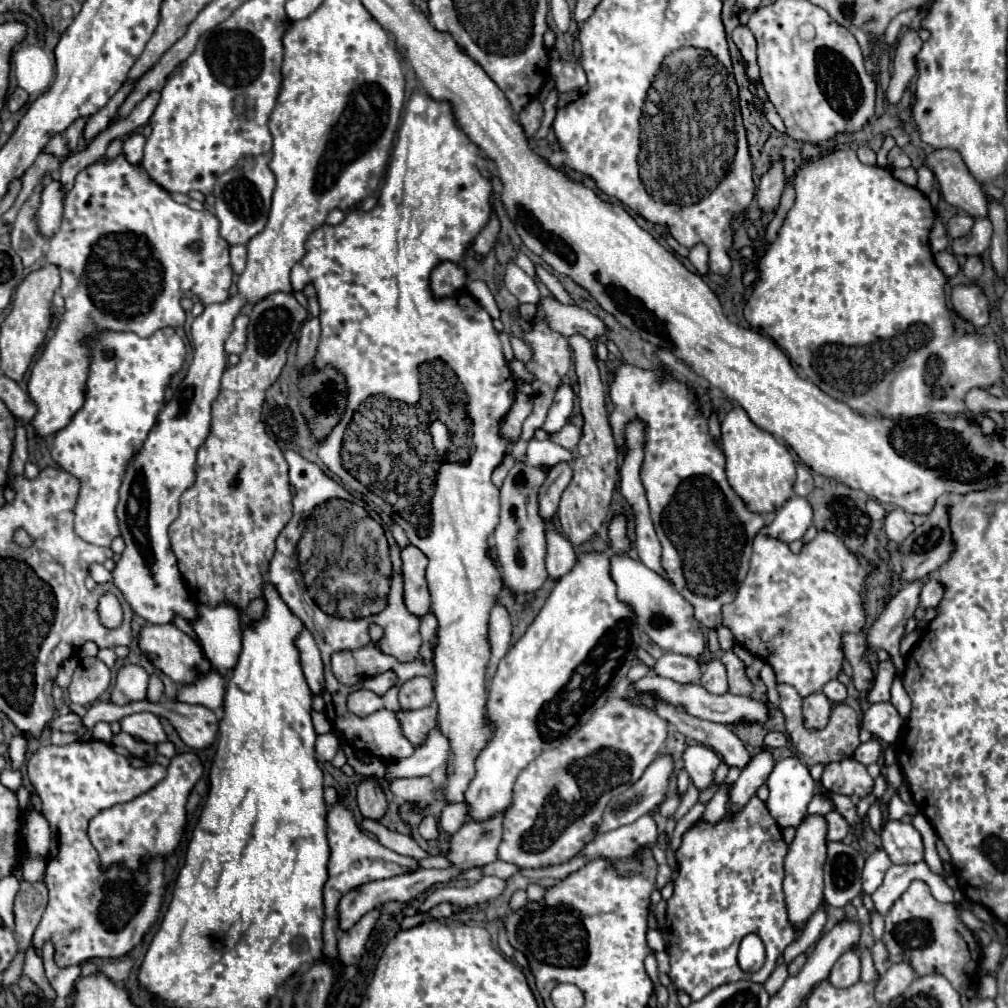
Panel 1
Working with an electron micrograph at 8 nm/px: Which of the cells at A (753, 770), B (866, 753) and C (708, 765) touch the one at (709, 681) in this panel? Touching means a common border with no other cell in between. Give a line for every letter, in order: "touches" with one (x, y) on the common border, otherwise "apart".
A: apart
B: apart
C: apart

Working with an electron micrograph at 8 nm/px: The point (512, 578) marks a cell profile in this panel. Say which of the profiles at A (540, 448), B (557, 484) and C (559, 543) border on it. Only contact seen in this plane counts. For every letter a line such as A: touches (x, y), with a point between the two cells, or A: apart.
A: touches (536, 464)
B: touches (538, 499)
C: touches (546, 550)

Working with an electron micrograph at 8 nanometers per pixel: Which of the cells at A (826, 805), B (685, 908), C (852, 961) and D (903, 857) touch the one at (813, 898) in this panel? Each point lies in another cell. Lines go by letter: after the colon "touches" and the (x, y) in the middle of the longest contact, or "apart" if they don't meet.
A: touches (815, 813)
B: touches (784, 893)
C: apart
D: apart

